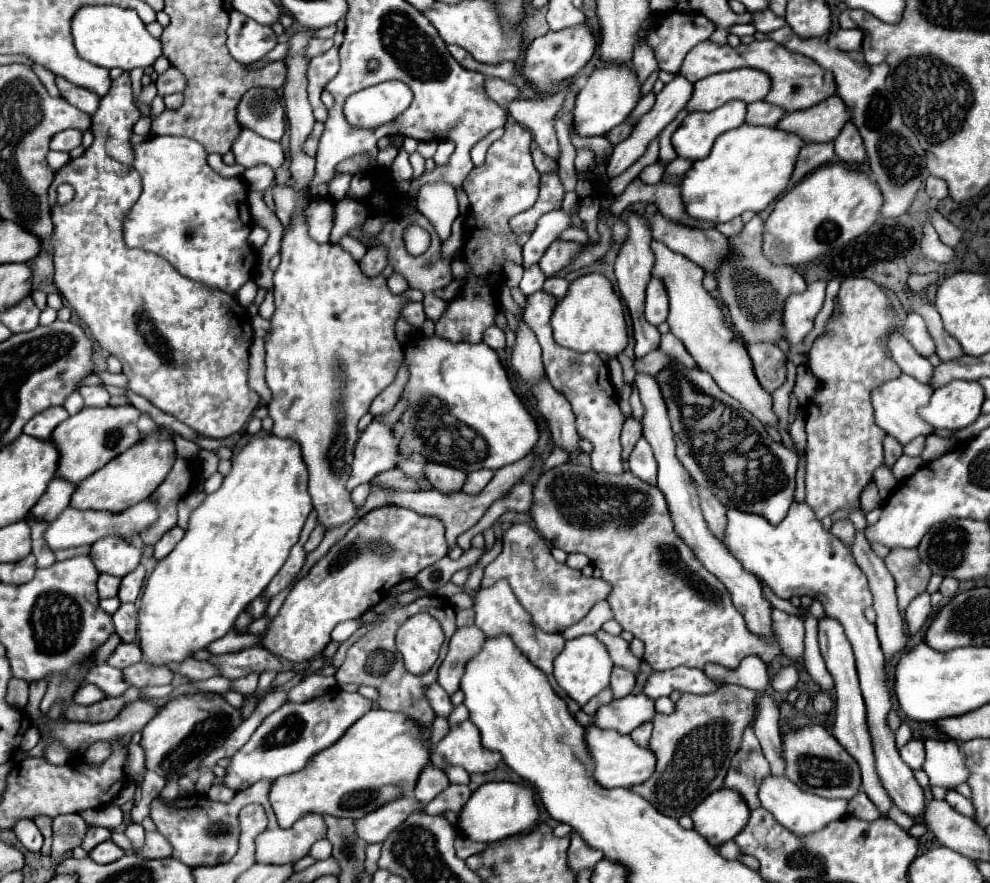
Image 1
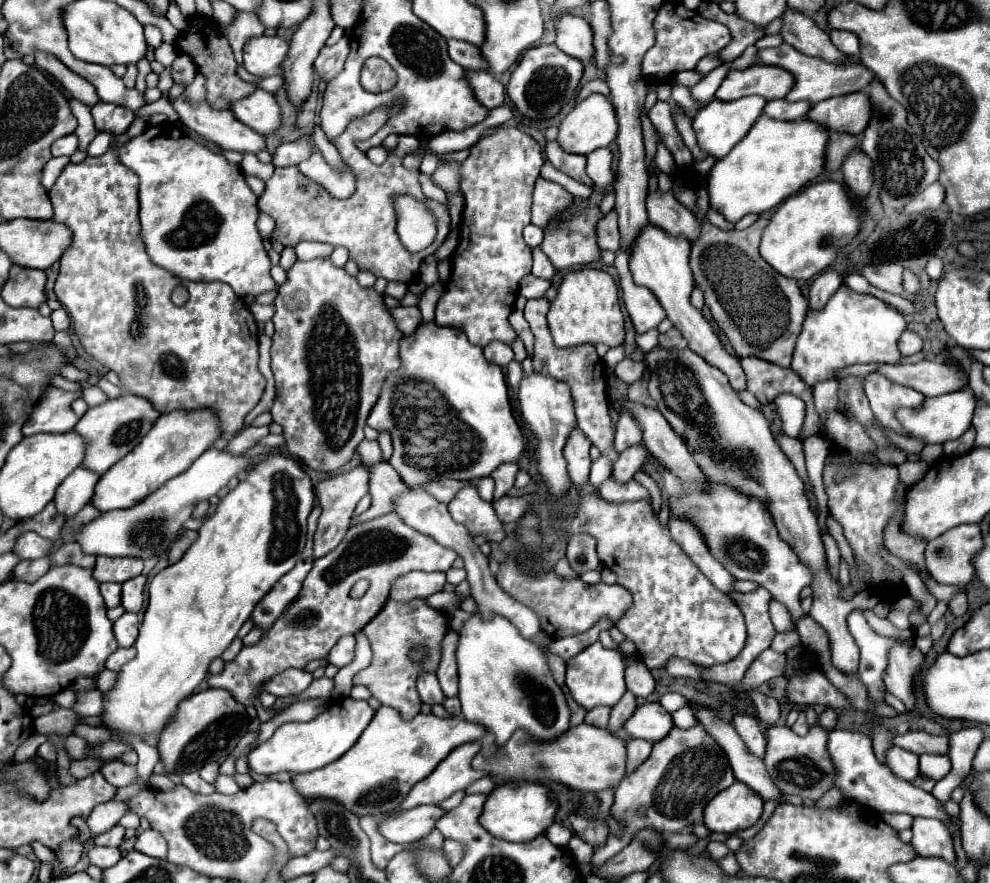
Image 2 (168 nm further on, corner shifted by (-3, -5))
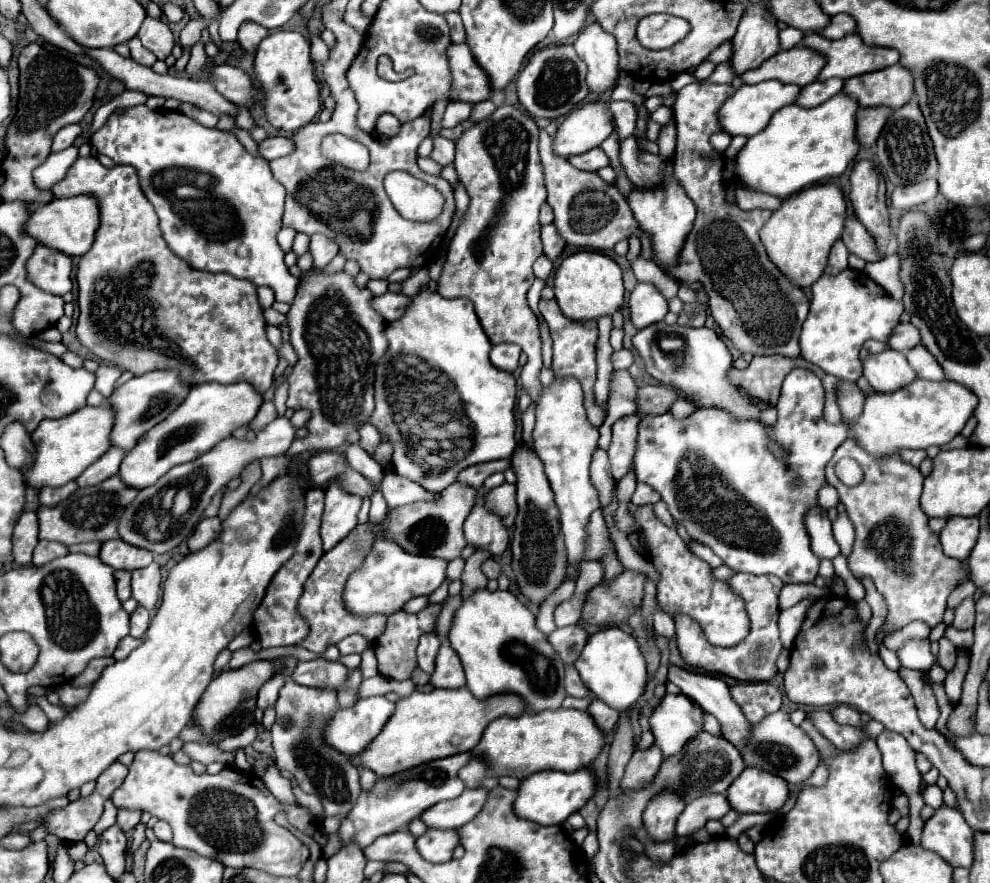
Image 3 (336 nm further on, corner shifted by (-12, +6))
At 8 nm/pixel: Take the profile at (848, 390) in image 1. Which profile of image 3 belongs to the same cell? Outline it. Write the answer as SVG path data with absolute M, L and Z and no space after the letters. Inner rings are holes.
M918 345L907 354L908 363L916 368L916 372L932 382L940 382L946 380L946 374L942 370L942 366L936 362L936 358L924 348L923 345Z

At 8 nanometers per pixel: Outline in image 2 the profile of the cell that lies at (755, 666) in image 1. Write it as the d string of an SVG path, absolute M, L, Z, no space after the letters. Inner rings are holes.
M669 659L669 663L665 665L665 671L671 673L673 677L689 677L689 679L699 679L699 667L691 661L685 659Z

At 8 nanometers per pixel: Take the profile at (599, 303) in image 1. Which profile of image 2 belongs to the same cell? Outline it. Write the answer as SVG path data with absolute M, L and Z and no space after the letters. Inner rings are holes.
M583 267L579 271L569 271L563 275L557 295L549 303L547 321L557 347L575 347L583 343L605 343L609 347L617 347L625 339L617 285L609 273L593 267Z

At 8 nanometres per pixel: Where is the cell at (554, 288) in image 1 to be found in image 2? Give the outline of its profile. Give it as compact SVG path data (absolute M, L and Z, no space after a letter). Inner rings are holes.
M527 275L521 279L519 283L519 293L527 299L539 299L543 297L543 293L549 289L549 281L547 279L541 279L541 277L535 277L535 275Z

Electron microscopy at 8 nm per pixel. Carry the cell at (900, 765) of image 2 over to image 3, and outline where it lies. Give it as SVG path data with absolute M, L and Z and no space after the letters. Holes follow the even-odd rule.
M884 730L876 738L876 744L878 744L878 750L882 752L884 770L888 772L892 784L898 786L910 798L910 826L906 836L910 838L910 842L918 844L922 826L924 826L918 814L920 814L920 808L924 806L924 800L918 794L922 776L916 768L916 752L910 748L904 736L898 736L896 732L888 732L888 730Z

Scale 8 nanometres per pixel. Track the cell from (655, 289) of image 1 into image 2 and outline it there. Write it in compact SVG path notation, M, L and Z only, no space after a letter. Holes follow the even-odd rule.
M619 249L615 259L615 269L621 277L621 289L623 289L623 303L625 309L633 321L633 327L637 333L647 333L649 329L655 329L663 319L665 311L655 299L655 295L641 285L635 285L627 267L627 255L623 249Z

